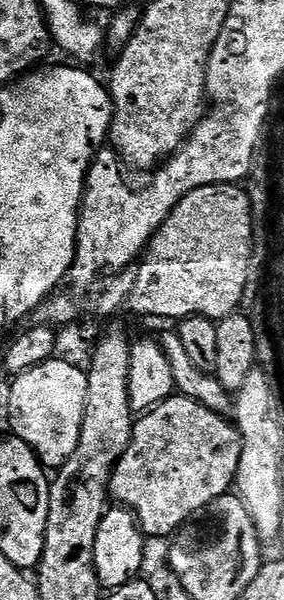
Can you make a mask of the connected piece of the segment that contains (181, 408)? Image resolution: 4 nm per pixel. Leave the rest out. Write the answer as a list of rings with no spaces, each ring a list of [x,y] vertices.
[[[172,395],[155,408],[146,410],[136,420],[129,447],[115,464],[115,471],[111,475],[110,496],[114,500],[116,497],[119,500],[116,502],[122,508],[131,510],[138,517],[139,528],[148,538],[174,538],[174,533],[194,513],[201,512],[206,505],[207,508],[214,506],[218,497],[232,492],[237,463],[241,463],[242,446],[243,436],[234,420],[217,411],[211,411],[201,402],[195,402],[189,397]]]

